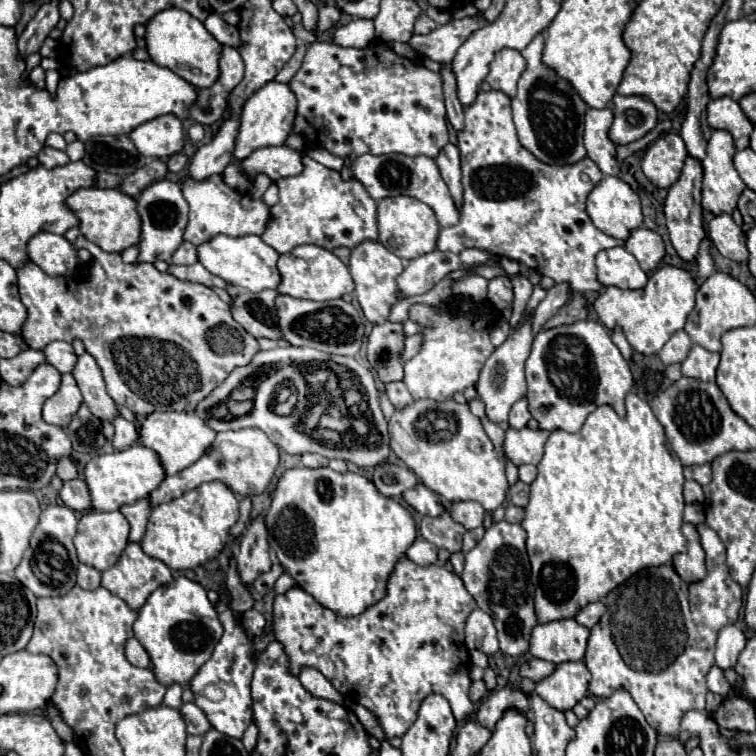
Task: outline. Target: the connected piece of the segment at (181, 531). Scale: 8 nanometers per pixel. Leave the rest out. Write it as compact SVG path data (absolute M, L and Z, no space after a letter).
M219 480L201 484L195 490L185 492L183 496L165 502L165 504L157 504L151 512L149 524L147 524L147 532L141 540L141 548L145 554L149 554L151 558L157 558L161 562L165 562L171 570L187 570L187 568L195 568L205 564L209 558L215 558L221 548L227 544L229 540L229 528L239 520L239 500L235 498L235 494L231 492L229 486L225 486Z

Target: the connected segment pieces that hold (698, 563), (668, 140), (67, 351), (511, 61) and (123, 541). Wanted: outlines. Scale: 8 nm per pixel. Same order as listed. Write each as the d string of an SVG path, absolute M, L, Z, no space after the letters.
M683 524L683 536L687 538L687 552L677 554L677 562L673 562L673 566L683 580L695 582L705 576L705 552L693 524Z
M667 132L647 148L645 158L641 162L643 174L655 186L669 188L679 178L685 158L687 158L687 148L683 138L675 132Z
M49 342L45 348L43 348L43 354L45 354L45 360L55 366L61 374L65 372L71 372L73 366L75 366L75 352L73 352L73 346L69 342Z
M499 50L489 64L489 74L487 74L487 84L493 90L501 90L507 96L515 96L517 92L517 80L525 70L525 58L517 50Z
M89 510L81 516L75 534L77 556L83 564L97 568L99 572L111 568L119 560L123 548L127 546L129 524L127 518L115 512Z

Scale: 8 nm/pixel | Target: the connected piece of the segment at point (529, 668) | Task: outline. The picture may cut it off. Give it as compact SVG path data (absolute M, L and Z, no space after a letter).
M531 658L525 664L521 664L519 674L523 678L531 678L533 682L539 682L541 678L549 676L553 670L555 670L555 666L551 662L545 662L545 660L539 660L539 658Z

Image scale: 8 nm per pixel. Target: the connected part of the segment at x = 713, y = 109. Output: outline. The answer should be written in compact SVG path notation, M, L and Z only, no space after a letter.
M721 96L721 98L711 100L707 104L707 122L711 128L731 132L737 150L743 150L749 146L749 136L751 136L753 124L743 114L739 102L735 102L733 98Z

